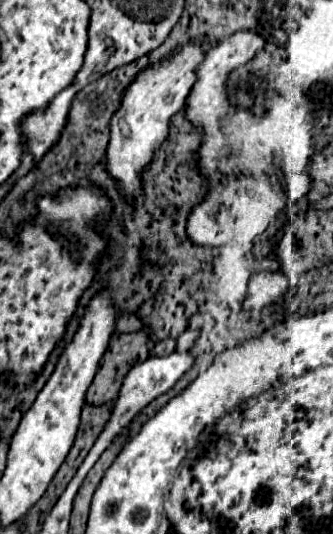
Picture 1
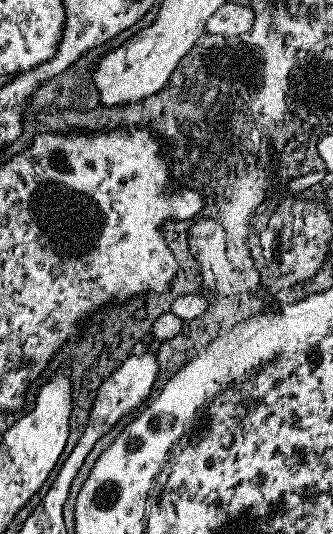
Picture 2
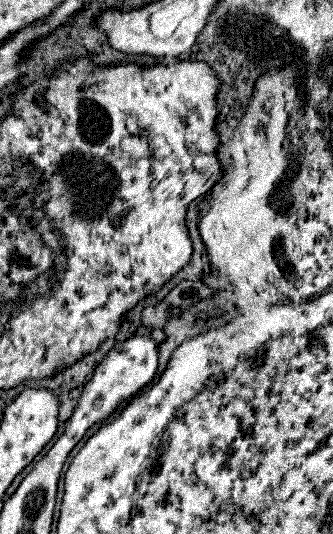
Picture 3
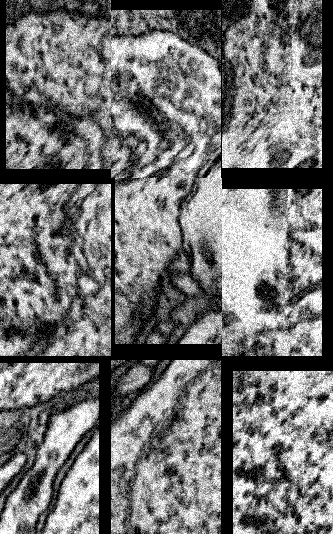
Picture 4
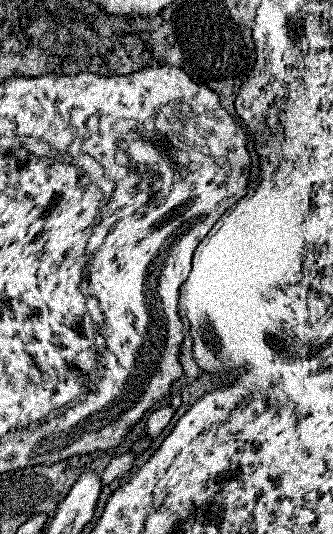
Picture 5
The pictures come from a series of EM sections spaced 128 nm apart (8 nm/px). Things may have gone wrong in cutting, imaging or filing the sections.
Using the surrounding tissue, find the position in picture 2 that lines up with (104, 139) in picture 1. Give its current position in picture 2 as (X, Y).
(96, 127)

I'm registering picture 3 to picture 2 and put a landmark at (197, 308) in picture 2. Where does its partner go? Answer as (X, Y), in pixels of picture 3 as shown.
(210, 287)

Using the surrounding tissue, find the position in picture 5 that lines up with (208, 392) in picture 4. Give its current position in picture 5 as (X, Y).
(216, 448)

